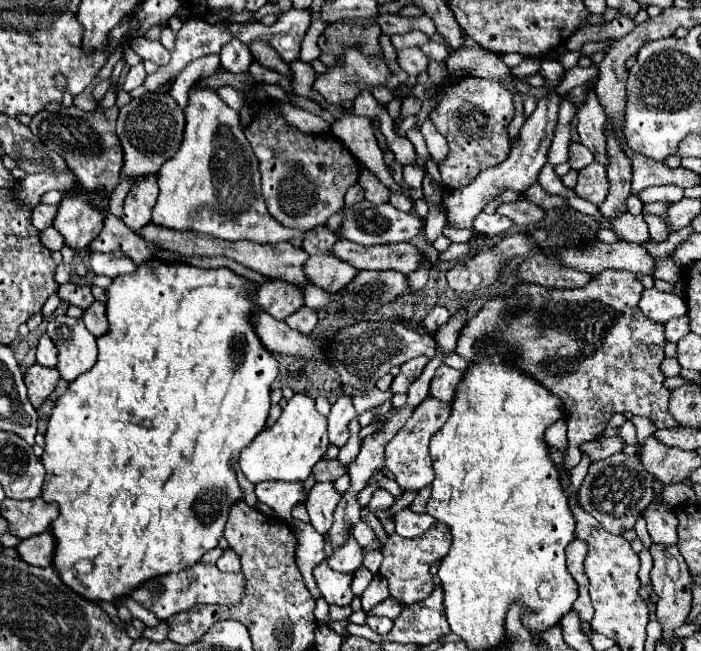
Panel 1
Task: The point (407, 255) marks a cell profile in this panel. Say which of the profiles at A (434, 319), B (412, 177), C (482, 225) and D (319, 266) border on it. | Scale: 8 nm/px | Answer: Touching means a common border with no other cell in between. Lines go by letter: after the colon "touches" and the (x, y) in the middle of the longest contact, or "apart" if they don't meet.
A: apart
B: apart
C: apart
D: touches (343, 261)

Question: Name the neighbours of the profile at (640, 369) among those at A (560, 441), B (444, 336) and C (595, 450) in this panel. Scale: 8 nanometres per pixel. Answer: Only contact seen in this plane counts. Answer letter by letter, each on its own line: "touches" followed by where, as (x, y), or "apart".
A: touches (565, 430)
B: touches (459, 334)
C: touches (591, 440)

